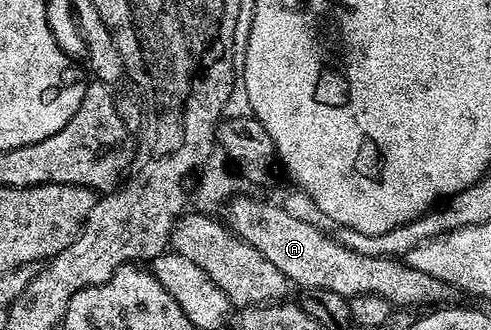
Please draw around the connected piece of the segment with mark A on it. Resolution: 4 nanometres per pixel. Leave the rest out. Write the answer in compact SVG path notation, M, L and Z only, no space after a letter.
M239 194L225 205L225 223L231 232L248 246L260 250L280 274L284 274L291 285L305 290L319 288L332 290L344 297L360 294L376 294L384 298L395 308L410 307L417 310L427 306L446 306L456 296L451 284L432 278L432 274L423 274L412 270L405 262L389 256L365 256L356 254L338 244L338 241L326 236L314 224L293 216L286 208L277 208L274 204L265 204L262 200L249 200L246 194Z

